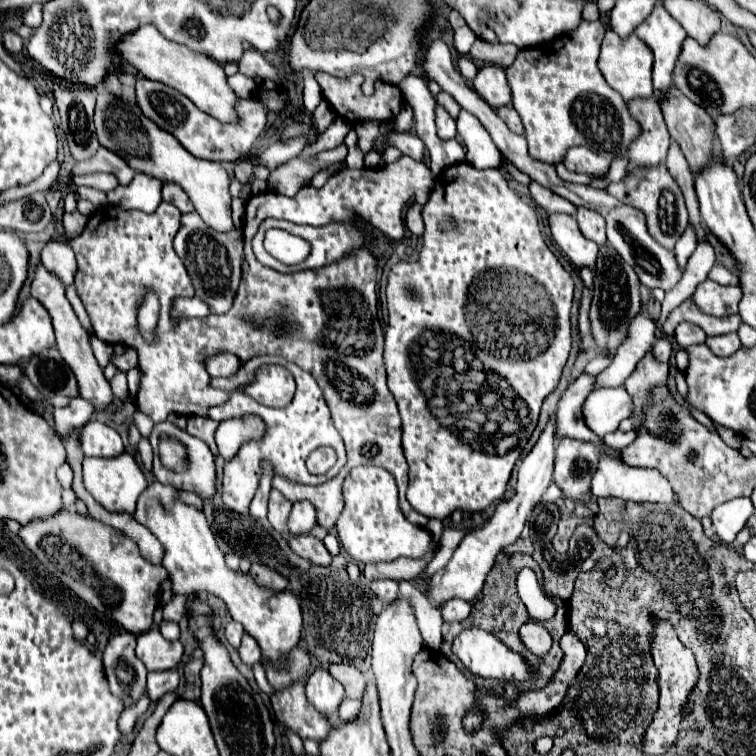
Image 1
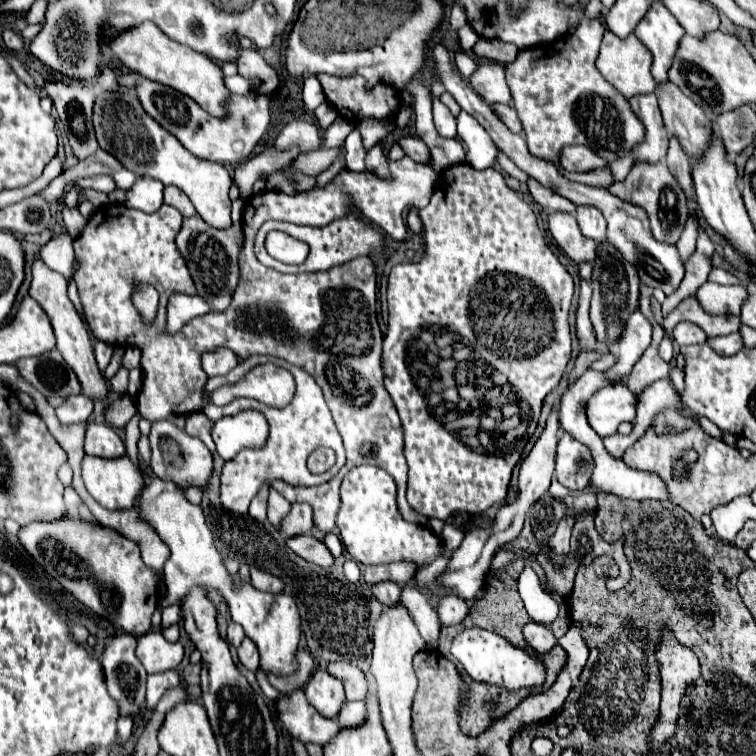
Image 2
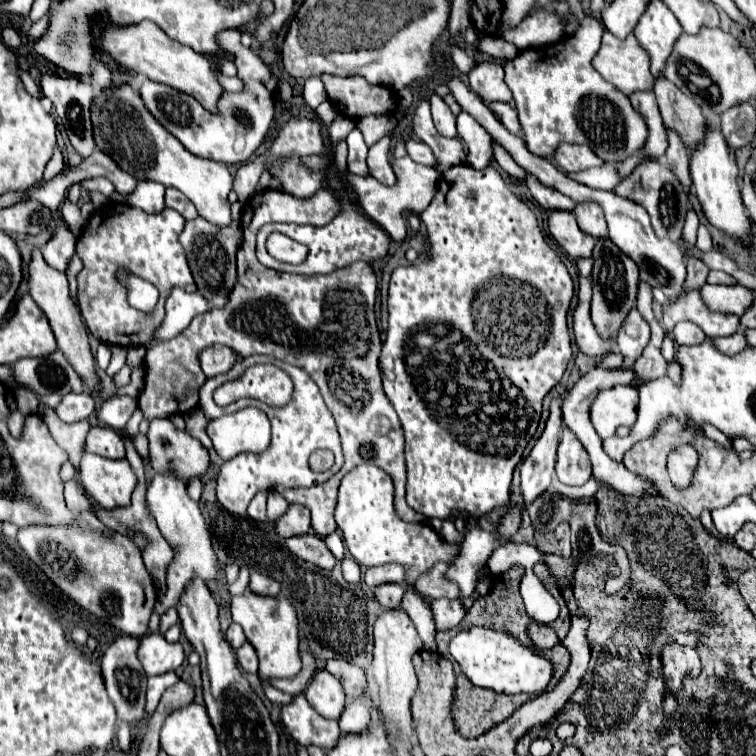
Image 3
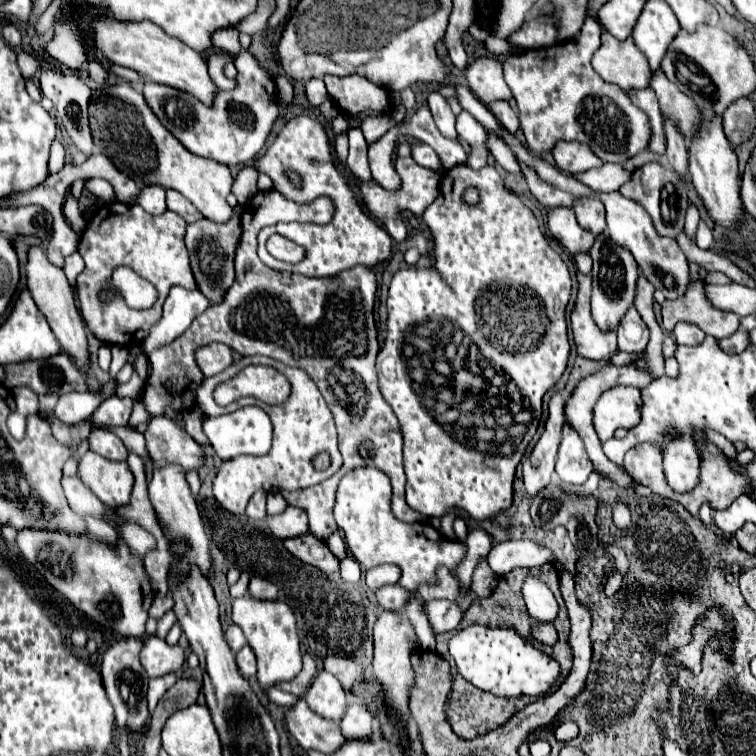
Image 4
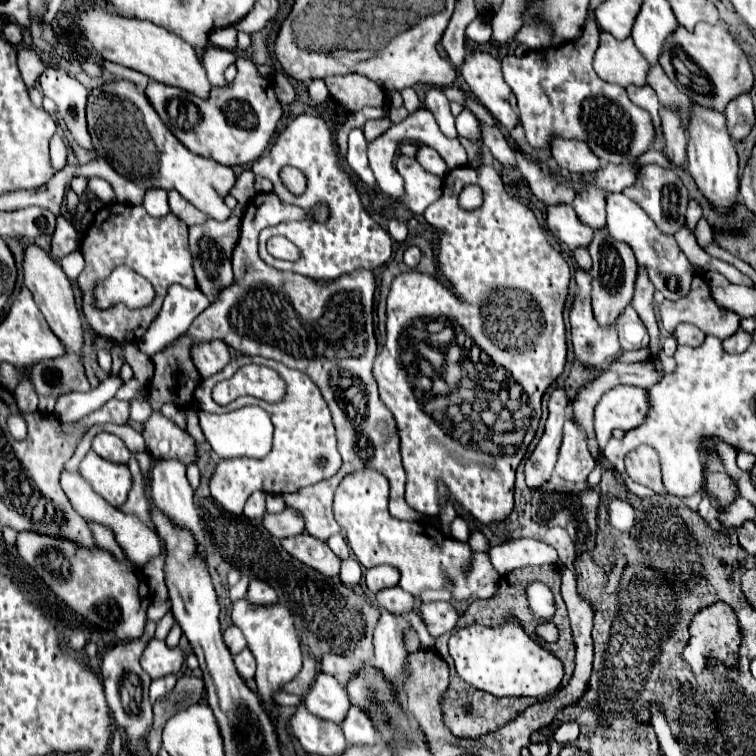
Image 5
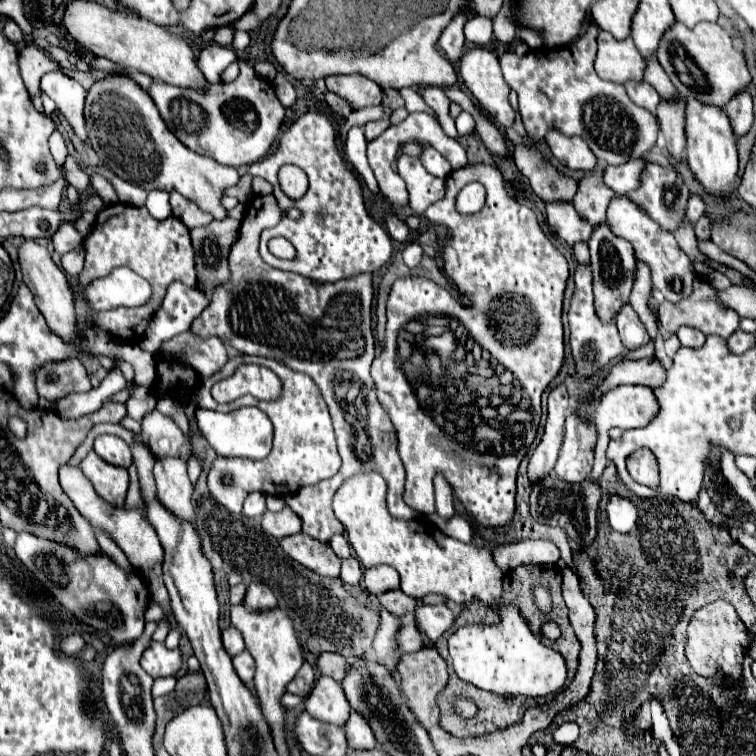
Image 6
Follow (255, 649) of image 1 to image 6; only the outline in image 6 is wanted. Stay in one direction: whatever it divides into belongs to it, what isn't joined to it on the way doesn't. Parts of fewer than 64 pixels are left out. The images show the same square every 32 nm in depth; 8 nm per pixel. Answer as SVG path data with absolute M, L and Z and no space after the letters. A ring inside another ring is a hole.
M248 650L240 652L234 658L234 668L236 668L236 672L238 672L238 676L240 676L240 680L244 684L248 684L252 680L252 676L254 676L254 660L252 660L252 656L250 656Z

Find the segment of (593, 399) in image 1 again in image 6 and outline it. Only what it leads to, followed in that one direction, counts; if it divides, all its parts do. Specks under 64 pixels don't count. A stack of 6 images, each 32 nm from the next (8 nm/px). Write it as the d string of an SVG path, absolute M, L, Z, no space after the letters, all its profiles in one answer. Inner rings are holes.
M618 386L600 398L600 402L594 410L594 424L596 424L596 432L598 432L598 442L596 442L596 462L594 462L594 470L590 474L592 482L598 482L604 468L606 468L606 462L608 462L606 446L610 440L610 436L608 436L610 428L622 428L622 430L642 428L656 416L656 412L658 412L658 404L654 400L652 390L646 386Z

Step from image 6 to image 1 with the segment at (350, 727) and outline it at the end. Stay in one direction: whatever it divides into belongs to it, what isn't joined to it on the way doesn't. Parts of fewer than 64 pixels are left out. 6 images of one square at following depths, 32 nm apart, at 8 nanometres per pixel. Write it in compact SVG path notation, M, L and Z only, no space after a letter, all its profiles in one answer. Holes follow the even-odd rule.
M344 698L342 700L342 704L340 704L340 708L338 708L338 718L342 720L342 722L348 722L348 720L354 720L356 716L358 716L358 712L360 712L360 700L350 700L350 698Z

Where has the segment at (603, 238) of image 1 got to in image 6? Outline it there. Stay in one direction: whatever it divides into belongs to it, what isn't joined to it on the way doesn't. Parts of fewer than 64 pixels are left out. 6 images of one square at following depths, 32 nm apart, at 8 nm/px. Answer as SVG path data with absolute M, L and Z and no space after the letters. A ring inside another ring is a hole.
M598 168L578 182L578 192L572 204L590 226L598 226L606 222L606 206L614 194L614 190L602 184L602 168Z

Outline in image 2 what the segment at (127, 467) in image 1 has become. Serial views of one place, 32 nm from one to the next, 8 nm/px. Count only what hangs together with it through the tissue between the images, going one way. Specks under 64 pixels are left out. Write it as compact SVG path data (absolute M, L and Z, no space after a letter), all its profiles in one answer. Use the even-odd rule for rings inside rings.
M128 454L108 460L108 458L96 458L96 456L84 456L82 460L82 478L86 484L86 490L92 494L92 498L104 506L106 510L122 510L132 508L138 494L144 488L144 476L136 468L136 464L128 458Z

